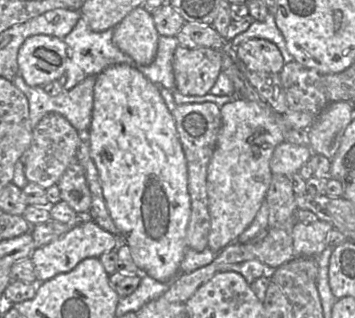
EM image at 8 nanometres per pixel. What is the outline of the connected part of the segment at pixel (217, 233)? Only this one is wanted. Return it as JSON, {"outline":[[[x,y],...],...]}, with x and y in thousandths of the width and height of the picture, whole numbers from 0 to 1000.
{"outline":[[[693,311],[645,321],[625,333],[620,349],[623,409],[583,535],[586,660],[594,698],[586,777],[608,796],[670,752],[707,704],[744,638],[769,553],[761,503],[775,465],[803,447],[806,415],[820,406],[868,406],[885,377],[885,368],[862,352],[820,343],[800,358],[786,358],[775,346],[772,352],[749,352],[724,324]]]}

